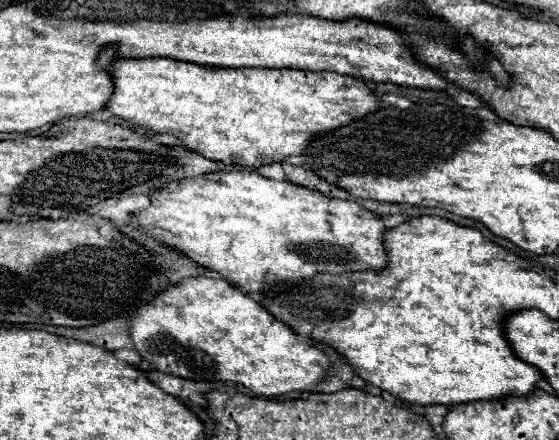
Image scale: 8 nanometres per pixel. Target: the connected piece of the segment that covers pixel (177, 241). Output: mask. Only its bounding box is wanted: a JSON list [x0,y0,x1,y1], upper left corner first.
[131,169,387,293]

